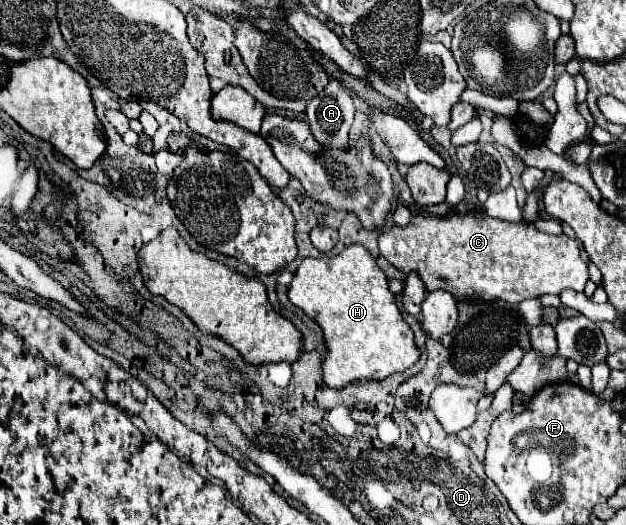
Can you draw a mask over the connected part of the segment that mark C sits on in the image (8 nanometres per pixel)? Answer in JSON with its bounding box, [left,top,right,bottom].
[378,213,588,303]

